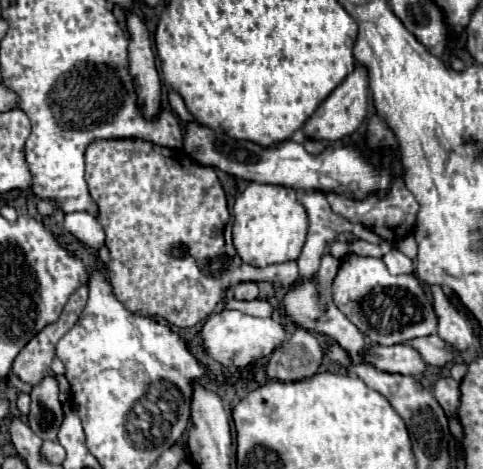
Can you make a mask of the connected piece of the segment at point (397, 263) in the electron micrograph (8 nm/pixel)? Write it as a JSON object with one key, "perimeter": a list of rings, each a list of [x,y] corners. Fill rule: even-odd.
{"perimeter":[[[394,249],[392,253],[384,255],[384,263],[388,267],[388,271],[392,275],[402,275],[402,273],[412,273],[414,271],[414,263],[412,259],[408,259],[404,253],[400,253],[398,249]]]}

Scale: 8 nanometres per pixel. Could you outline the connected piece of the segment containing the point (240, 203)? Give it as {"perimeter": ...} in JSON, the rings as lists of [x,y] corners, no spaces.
{"perimeter":[[[250,183],[234,203],[234,249],[227,250],[228,257],[238,253],[244,263],[254,267],[268,267],[272,263],[286,263],[298,259],[308,231],[306,209],[298,203],[296,191]]]}

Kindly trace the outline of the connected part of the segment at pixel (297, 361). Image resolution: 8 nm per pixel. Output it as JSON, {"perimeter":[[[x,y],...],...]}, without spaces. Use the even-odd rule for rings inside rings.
{"perimeter":[[[296,329],[294,335],[290,335],[282,347],[278,347],[270,361],[268,361],[268,377],[270,379],[280,379],[280,381],[300,381],[306,377],[312,377],[324,357],[324,347],[322,343],[302,331]]]}

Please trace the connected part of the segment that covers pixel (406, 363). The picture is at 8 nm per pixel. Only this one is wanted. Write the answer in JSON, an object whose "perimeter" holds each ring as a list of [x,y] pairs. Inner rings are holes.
{"perimeter":[[[402,343],[392,347],[372,347],[366,357],[374,367],[386,371],[386,373],[400,373],[400,375],[422,375],[426,371],[426,361],[420,357],[420,353]]]}

